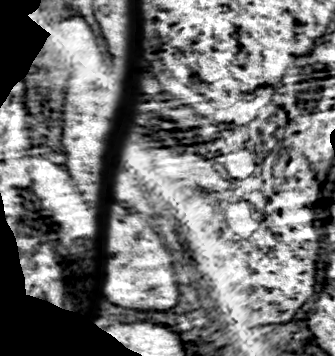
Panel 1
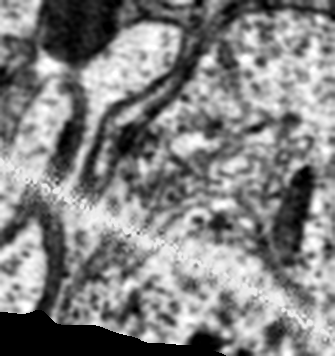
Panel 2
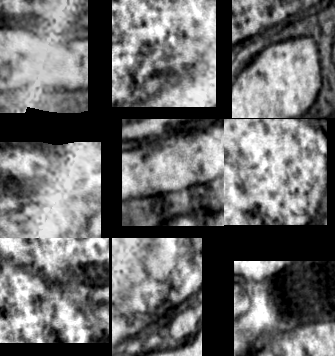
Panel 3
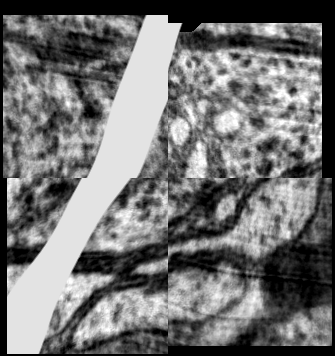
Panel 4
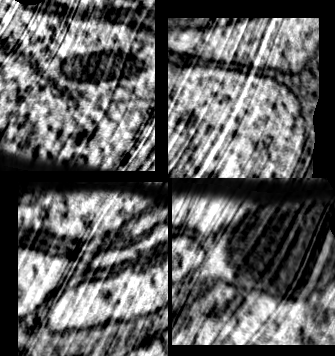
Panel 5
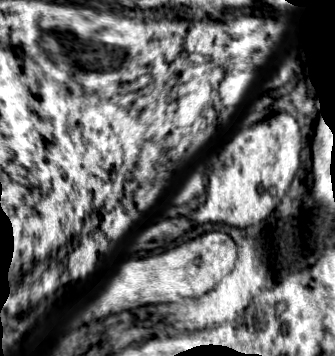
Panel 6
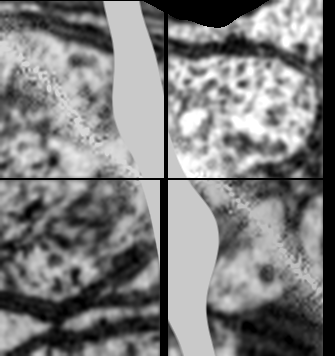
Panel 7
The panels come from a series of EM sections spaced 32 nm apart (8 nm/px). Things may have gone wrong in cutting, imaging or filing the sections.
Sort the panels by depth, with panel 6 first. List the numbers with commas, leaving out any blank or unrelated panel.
6, 7, 1, 4, 3, 2, 5

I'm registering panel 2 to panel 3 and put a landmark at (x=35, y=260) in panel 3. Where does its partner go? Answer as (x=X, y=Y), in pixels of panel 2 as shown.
(x=304, y=297)

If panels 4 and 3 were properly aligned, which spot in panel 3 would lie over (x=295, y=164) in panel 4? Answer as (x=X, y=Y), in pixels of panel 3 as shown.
(x=297, y=3)

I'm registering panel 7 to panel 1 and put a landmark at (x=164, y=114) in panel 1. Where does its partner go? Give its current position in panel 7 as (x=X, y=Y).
(x=88, y=225)

